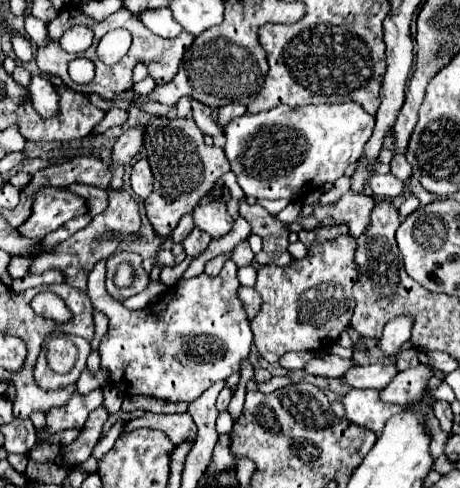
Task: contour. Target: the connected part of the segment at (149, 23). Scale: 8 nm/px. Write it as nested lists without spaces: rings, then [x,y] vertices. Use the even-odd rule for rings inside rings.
[[[169,7],[157,11],[145,11],[145,15],[139,15],[139,19],[147,29],[151,29],[155,35],[161,37],[177,37],[183,31],[183,27],[173,19]]]

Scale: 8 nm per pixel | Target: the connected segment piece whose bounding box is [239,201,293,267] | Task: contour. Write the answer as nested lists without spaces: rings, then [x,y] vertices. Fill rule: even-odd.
[[[241,201],[239,213],[251,223],[251,233],[263,237],[263,249],[255,257],[259,265],[279,265],[285,267],[293,261],[289,255],[289,229],[285,223],[271,217],[261,205],[247,205]]]

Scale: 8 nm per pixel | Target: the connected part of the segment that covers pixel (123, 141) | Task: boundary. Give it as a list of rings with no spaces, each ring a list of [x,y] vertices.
[[[135,127],[135,129],[127,129],[117,143],[113,145],[111,151],[111,163],[113,165],[127,165],[135,153],[141,151],[143,145],[143,127]]]

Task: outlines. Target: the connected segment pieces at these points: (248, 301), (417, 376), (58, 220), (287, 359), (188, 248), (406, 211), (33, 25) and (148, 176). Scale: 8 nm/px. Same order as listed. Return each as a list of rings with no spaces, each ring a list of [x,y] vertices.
[[[239,287],[239,299],[243,301],[249,319],[253,319],[261,309],[261,295],[253,287]]]
[[[419,363],[413,369],[401,371],[397,375],[397,379],[393,379],[393,383],[389,383],[389,387],[381,389],[381,399],[387,403],[397,403],[397,405],[409,405],[415,403],[417,399],[421,399],[421,393],[427,387],[427,381],[433,377],[433,369],[431,365]]]
[[[41,187],[33,201],[31,217],[19,227],[25,237],[45,237],[47,233],[61,227],[65,221],[87,213],[85,199],[65,191],[63,187]]]
[[[285,353],[279,359],[279,365],[285,369],[303,369],[311,357],[313,357],[311,353]]]
[[[195,227],[195,229],[185,237],[185,241],[183,241],[185,253],[195,257],[195,255],[199,255],[199,253],[203,253],[203,251],[207,249],[209,241],[211,241],[211,237],[209,237],[205,231],[201,231],[199,227]]]
[[[410,195],[398,208],[401,218],[405,218],[411,213],[413,213],[413,211],[417,210],[419,206],[419,200],[415,196]]]
[[[27,15],[27,19],[25,19],[25,29],[27,29],[27,35],[31,37],[31,41],[33,41],[37,47],[47,47],[47,43],[49,43],[47,23],[35,19],[33,15]]]
[[[141,157],[131,169],[131,189],[141,199],[145,199],[153,191],[153,183],[154,177],[151,169],[149,169],[149,163],[145,157]]]

